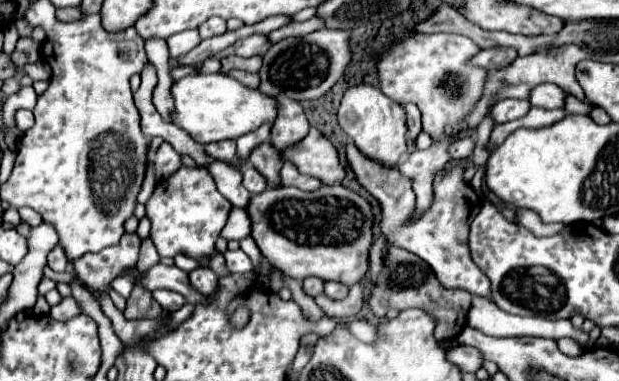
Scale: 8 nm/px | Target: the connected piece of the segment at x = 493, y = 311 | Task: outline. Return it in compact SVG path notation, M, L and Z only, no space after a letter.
M475 296L471 302L469 314L467 314L467 326L477 328L489 336L541 336L541 338L551 338L551 340L559 340L567 336L567 338L573 338L581 348L589 339L588 333L583 328L575 328L571 320L547 320L547 318L527 318L527 316L507 314L491 298L481 298L481 296Z

